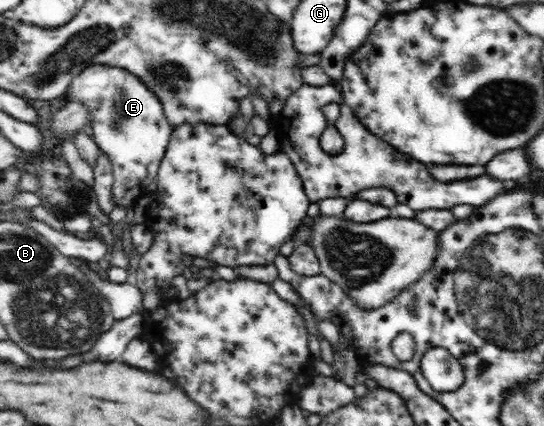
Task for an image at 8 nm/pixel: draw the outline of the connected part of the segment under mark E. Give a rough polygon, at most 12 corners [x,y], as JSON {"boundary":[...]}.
{"boundary":[[103,64],[73,75],[112,163],[111,204],[156,178],[172,129],[141,79]]}

